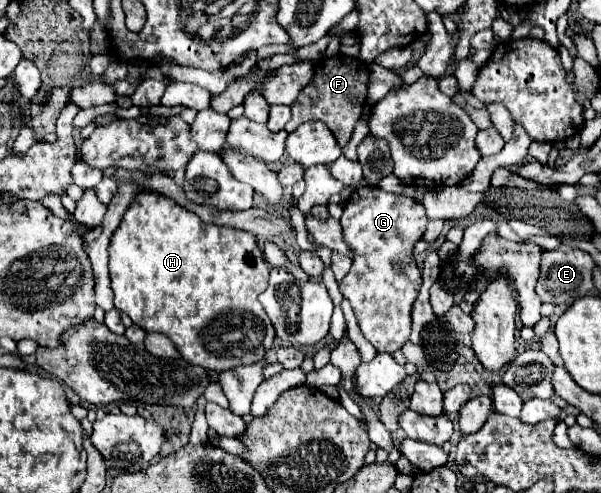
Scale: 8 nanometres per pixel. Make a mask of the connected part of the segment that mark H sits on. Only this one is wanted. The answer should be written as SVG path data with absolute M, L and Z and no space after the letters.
M143 190L133 198L133 202L129 204L129 208L125 210L125 214L121 218L119 228L111 236L111 242L109 242L109 272L111 272L111 286L113 286L113 292L115 292L115 308L119 312L125 312L133 320L133 324L143 328L145 332L161 332L161 334L165 334L177 346L181 356L193 366L201 366L201 368L217 370L217 372L233 370L237 366L259 362L273 346L273 340L275 340L273 326L271 326L265 310L261 308L261 304L257 300L257 296L267 288L269 264L267 264L267 260L263 256L263 250L261 250L257 238L253 234L249 234L249 232L207 224L197 214L185 210L183 206L177 206L171 198L165 198L163 194L153 194L153 192Z

